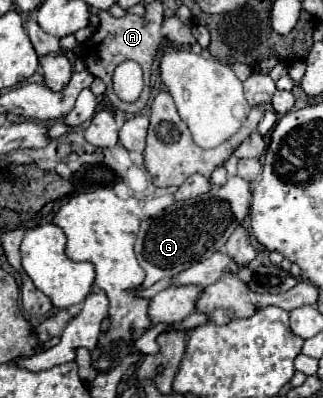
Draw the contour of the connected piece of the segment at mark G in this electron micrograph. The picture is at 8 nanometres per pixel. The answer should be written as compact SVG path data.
M229 177L223 187L213 187L209 193L187 201L175 201L159 217L145 219L137 233L135 255L147 277L143 287L151 287L161 279L171 279L187 267L199 263L207 255L219 251L235 227L245 219L251 205L251 187L241 177Z

